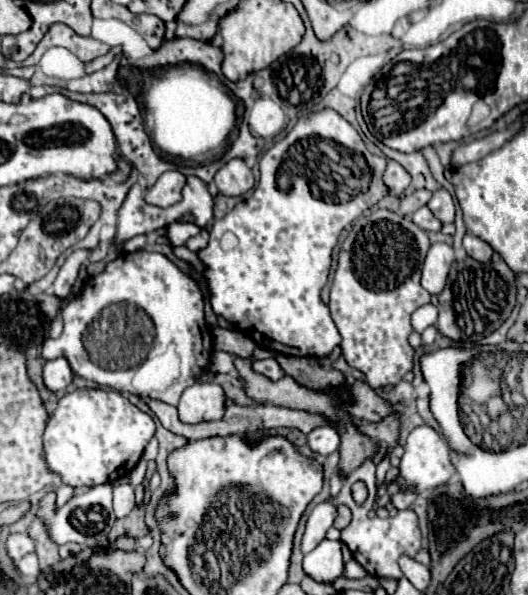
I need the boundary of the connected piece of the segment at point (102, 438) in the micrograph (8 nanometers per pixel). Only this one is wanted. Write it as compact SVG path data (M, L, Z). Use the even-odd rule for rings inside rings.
M79 389L59 399L55 413L47 421L43 441L49 469L73 489L91 489L129 475L153 435L153 419L139 407L131 405L119 391Z

